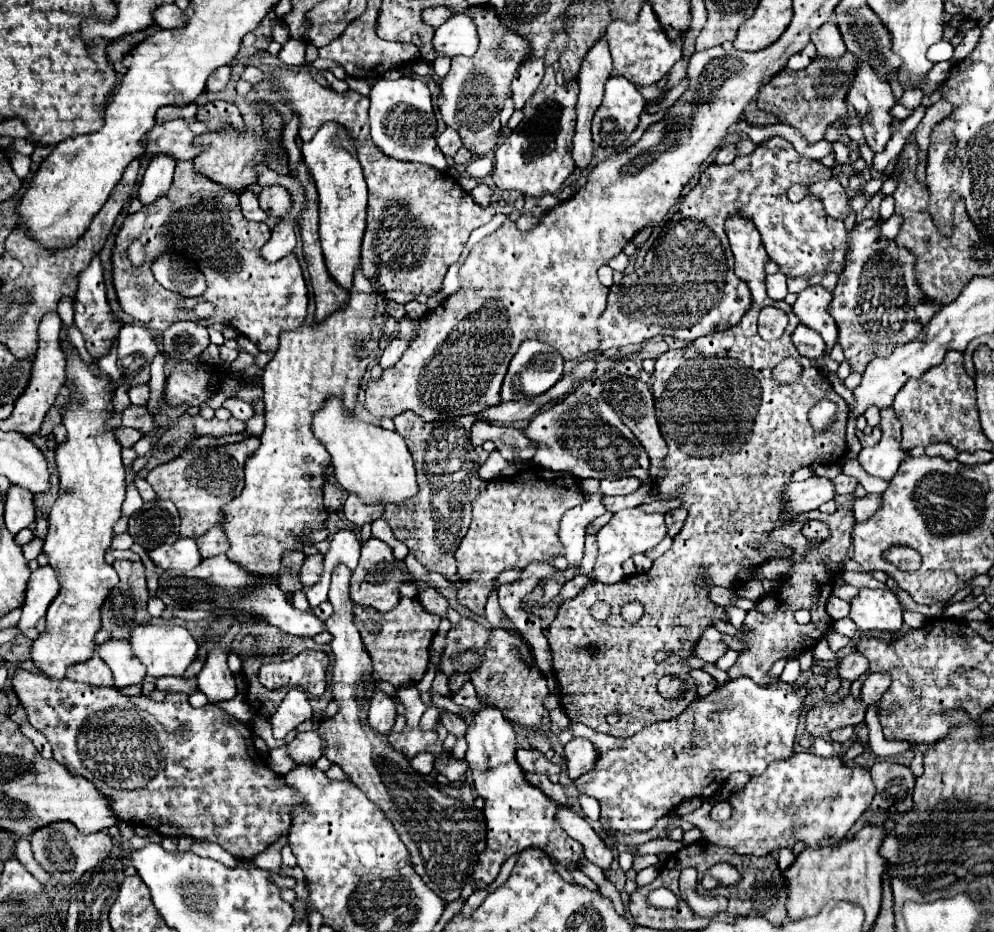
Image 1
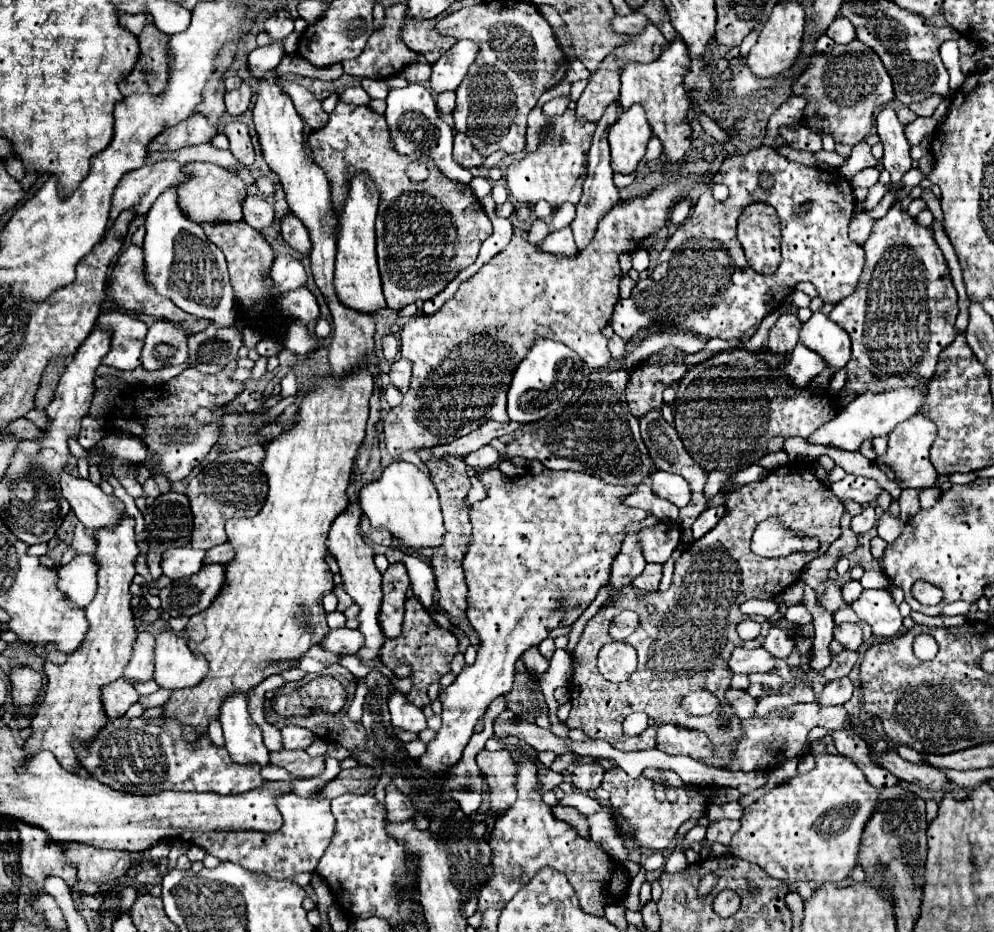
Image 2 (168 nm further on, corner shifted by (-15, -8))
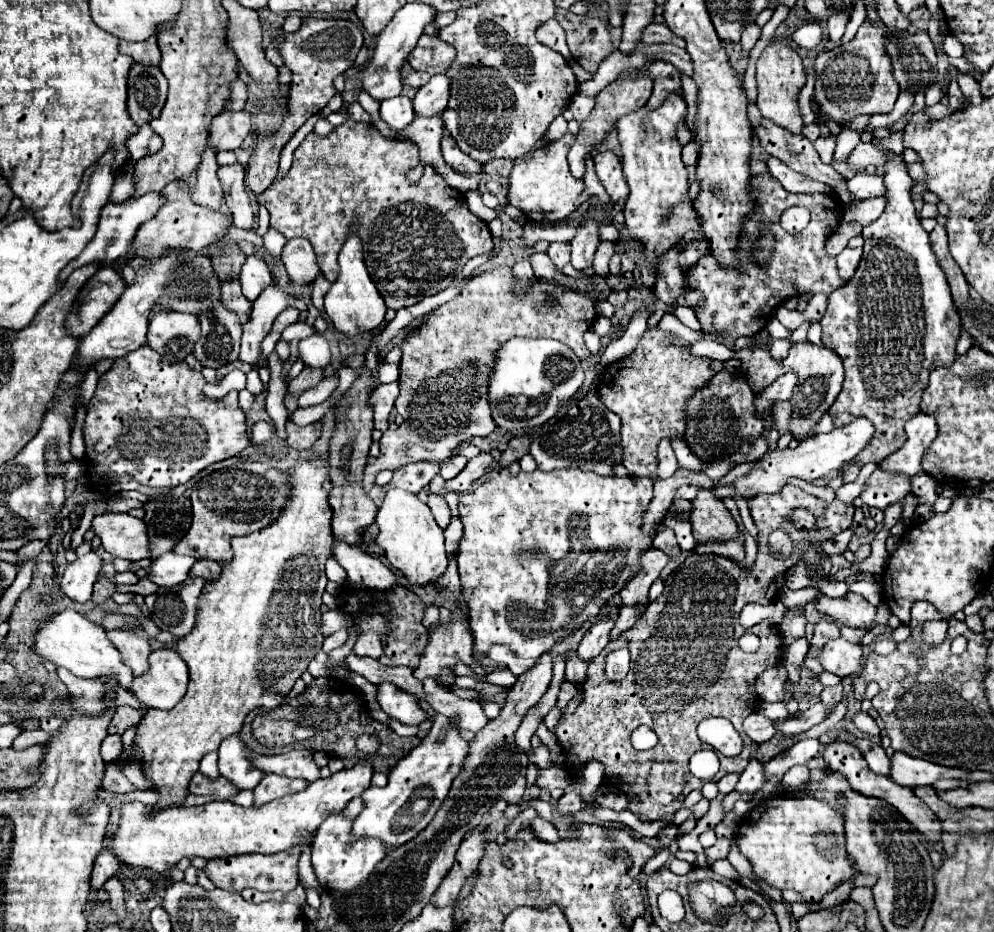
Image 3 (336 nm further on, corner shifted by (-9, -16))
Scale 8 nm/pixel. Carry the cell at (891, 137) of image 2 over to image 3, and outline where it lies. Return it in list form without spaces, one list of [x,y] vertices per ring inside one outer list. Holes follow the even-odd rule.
[[[873,140],[873,144],[887,156],[883,176],[887,190],[887,206],[875,222],[863,228],[865,254],[861,258],[861,264],[855,276],[845,284],[845,288],[839,288],[837,292],[833,292],[833,296],[829,296],[827,312],[821,318],[823,344],[835,350],[845,364],[843,390],[829,408],[835,426],[849,424],[849,420],[857,416],[867,416],[877,428],[877,436],[873,436],[873,440],[863,448],[863,452],[855,456],[855,462],[859,466],[867,462],[879,464],[885,456],[901,448],[901,444],[905,442],[903,424],[919,412],[921,394],[929,384],[929,372],[933,368],[949,366],[953,362],[955,342],[961,334],[961,318],[953,308],[949,282],[937,262],[937,256],[933,254],[929,234],[923,230],[915,206],[911,202],[909,192],[913,180],[907,174],[907,164],[899,154],[887,150],[881,142]]]

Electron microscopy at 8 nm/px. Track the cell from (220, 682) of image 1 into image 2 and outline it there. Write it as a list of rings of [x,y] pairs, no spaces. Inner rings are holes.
[[[233,694],[221,706],[219,722],[223,726],[225,748],[237,764],[269,764],[269,750],[263,744],[261,728],[247,712],[247,696]]]

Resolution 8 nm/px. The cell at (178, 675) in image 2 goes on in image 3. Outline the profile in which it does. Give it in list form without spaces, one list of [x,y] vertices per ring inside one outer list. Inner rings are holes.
[[[157,648],[149,654],[149,672],[131,684],[131,692],[147,704],[147,708],[169,710],[187,692],[189,670],[173,648]]]

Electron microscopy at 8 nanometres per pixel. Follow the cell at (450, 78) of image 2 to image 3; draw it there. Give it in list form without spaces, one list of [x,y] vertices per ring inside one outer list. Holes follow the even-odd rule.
[[[435,74],[431,80],[419,88],[417,96],[413,98],[413,108],[417,108],[419,116],[431,116],[443,112],[449,102],[449,76]]]

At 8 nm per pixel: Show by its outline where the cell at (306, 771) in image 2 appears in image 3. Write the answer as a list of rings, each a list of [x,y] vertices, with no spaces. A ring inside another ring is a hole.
[[[265,774],[263,780],[255,786],[255,806],[261,806],[265,802],[289,796],[289,794],[297,794],[301,790],[305,790],[309,786],[309,782],[301,780],[301,778],[287,778],[281,774]]]

